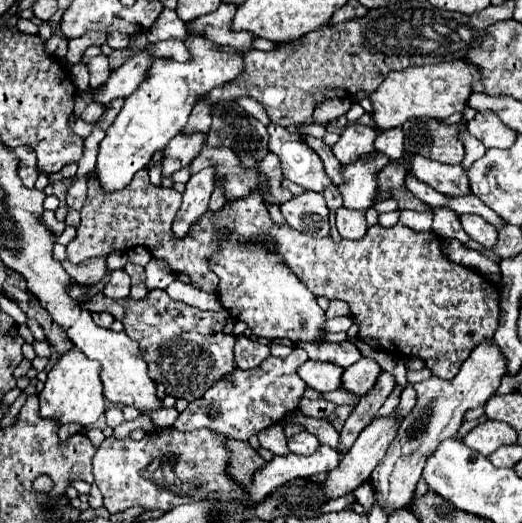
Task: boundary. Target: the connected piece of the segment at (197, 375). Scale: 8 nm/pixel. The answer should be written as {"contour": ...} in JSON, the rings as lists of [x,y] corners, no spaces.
{"contour":[[[151,289],[145,299],[109,299],[99,291],[93,299],[81,303],[89,311],[109,311],[125,325],[125,333],[139,343],[139,351],[155,383],[167,385],[167,393],[187,401],[199,399],[217,379],[235,369],[233,335],[223,333],[227,311],[201,311],[181,301],[173,301],[163,289]]]}

